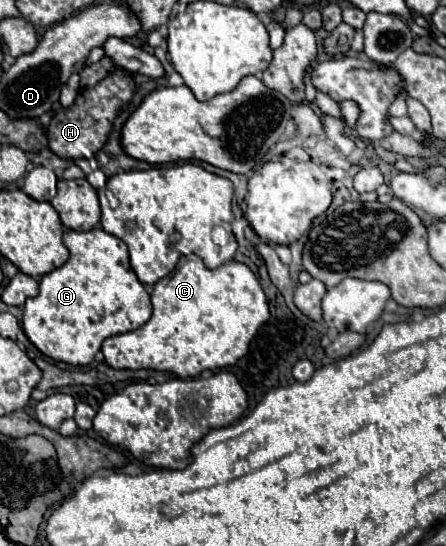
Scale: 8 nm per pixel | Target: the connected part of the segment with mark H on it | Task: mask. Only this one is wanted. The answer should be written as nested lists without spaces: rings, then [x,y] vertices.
[[[112,71],[96,87],[82,89],[70,107],[60,109],[52,117],[48,127],[48,147],[62,159],[80,159],[80,157],[90,159],[106,143],[116,113],[128,105],[132,93],[134,93],[132,75],[122,71]]]

